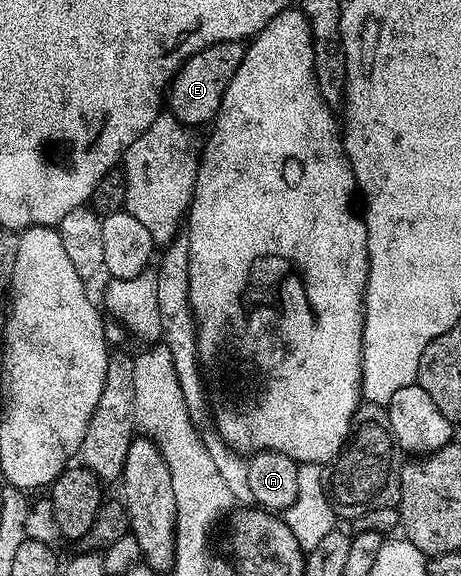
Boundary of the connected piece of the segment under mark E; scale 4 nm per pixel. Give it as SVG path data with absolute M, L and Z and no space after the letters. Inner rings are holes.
M223 41L222 44L208 45L188 58L172 77L166 91L166 106L173 117L192 128L196 124L213 121L220 110L222 96L225 95L230 80L241 66L245 49L241 41Z

